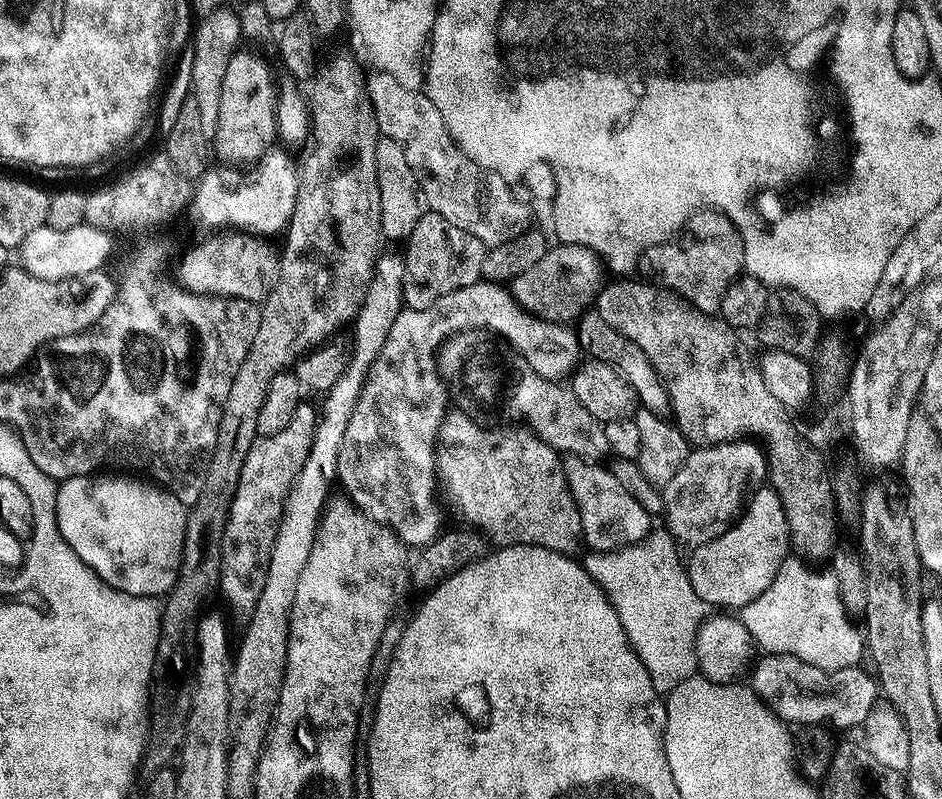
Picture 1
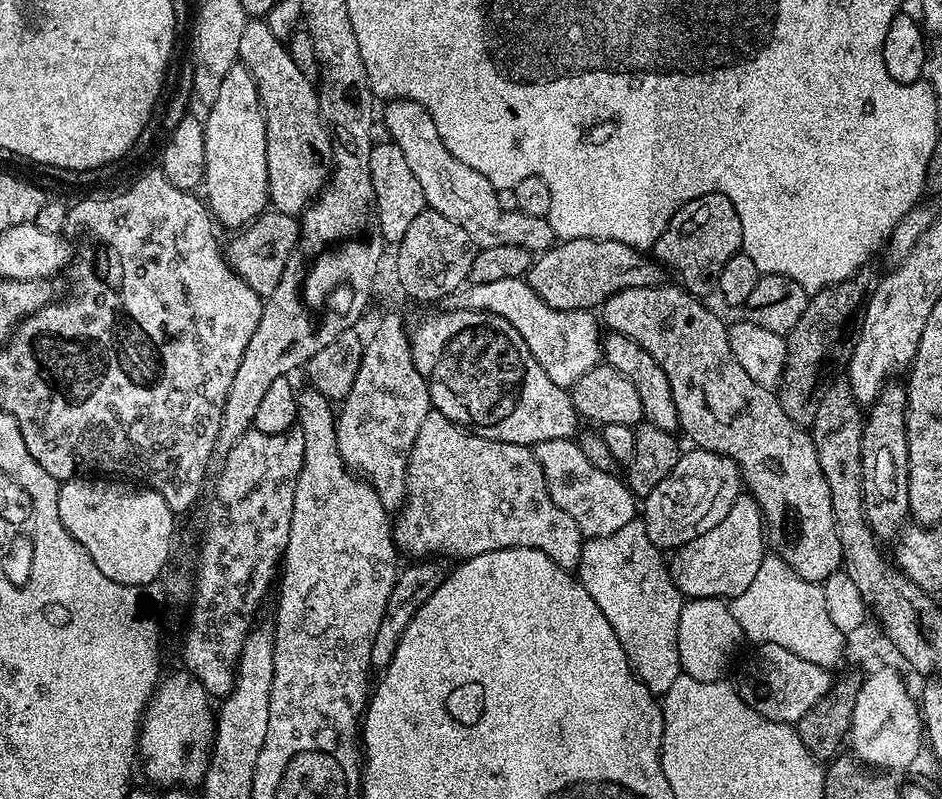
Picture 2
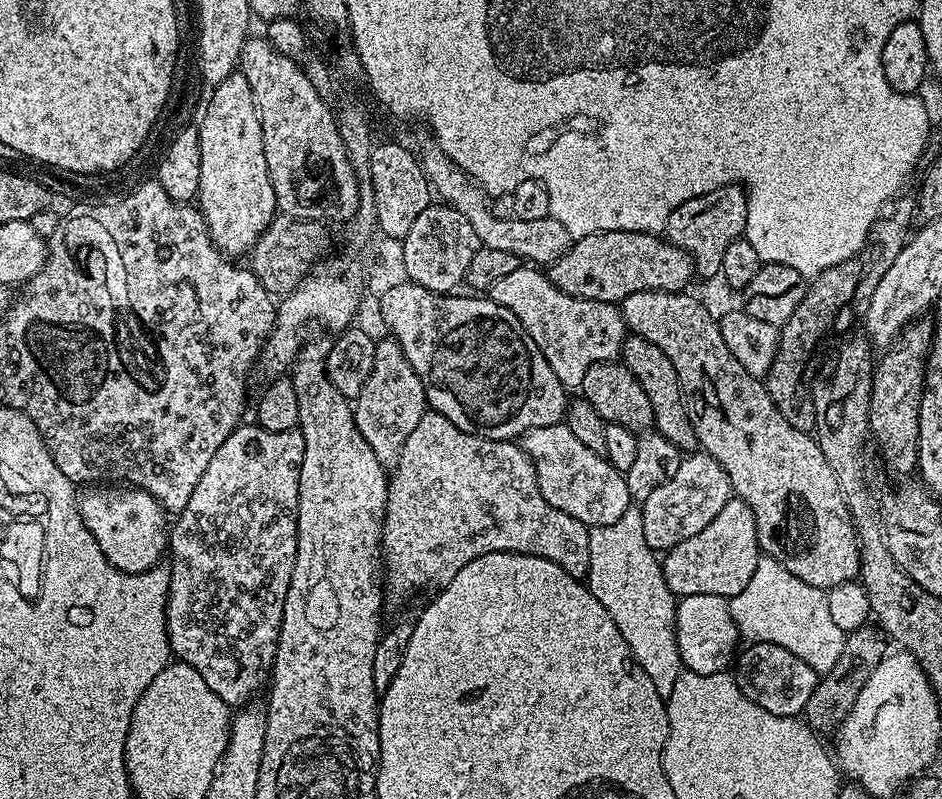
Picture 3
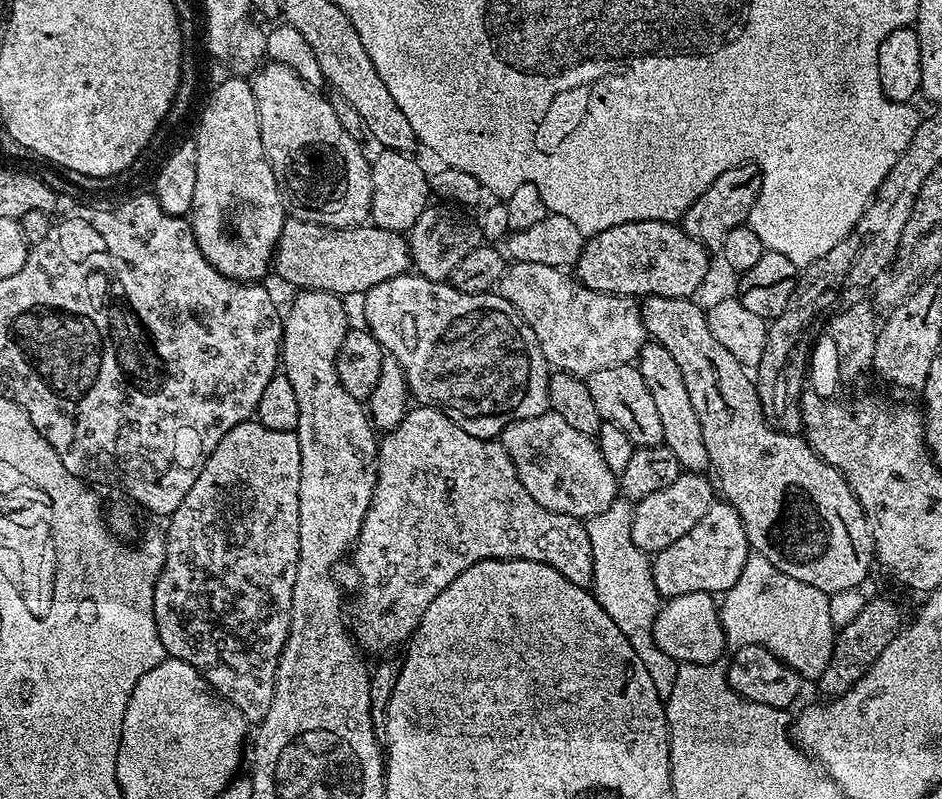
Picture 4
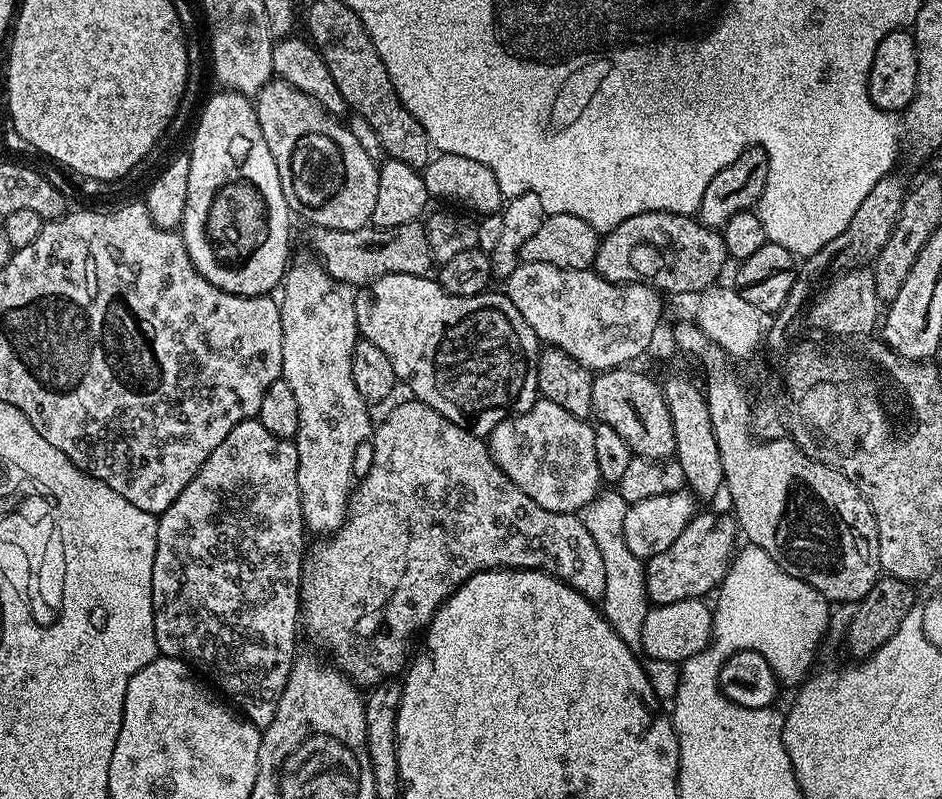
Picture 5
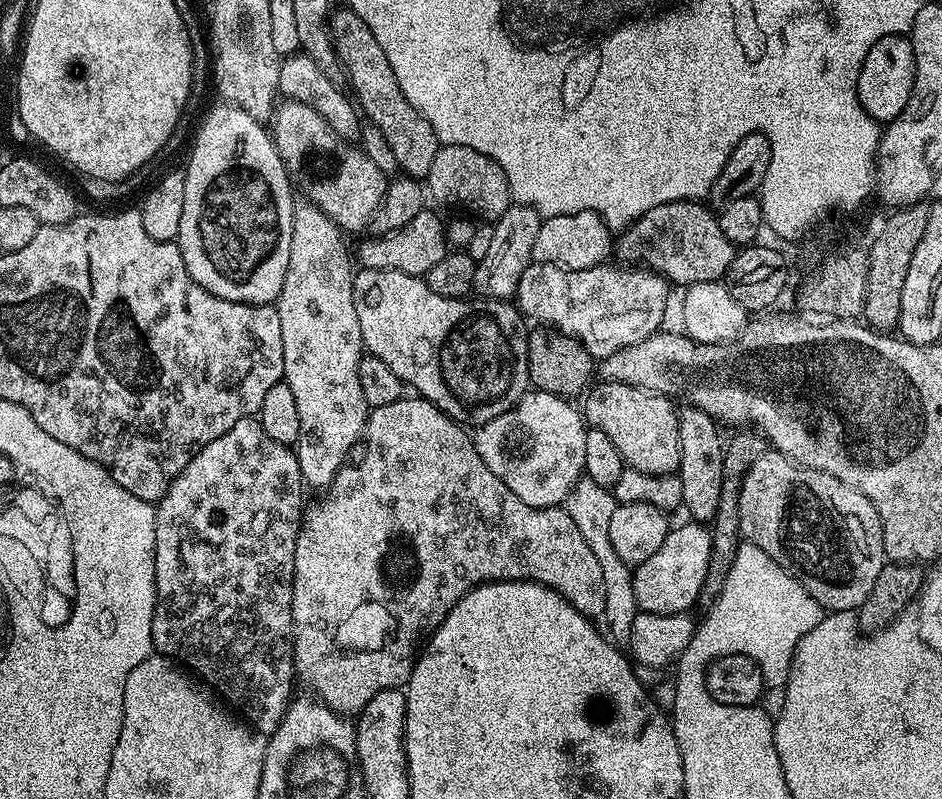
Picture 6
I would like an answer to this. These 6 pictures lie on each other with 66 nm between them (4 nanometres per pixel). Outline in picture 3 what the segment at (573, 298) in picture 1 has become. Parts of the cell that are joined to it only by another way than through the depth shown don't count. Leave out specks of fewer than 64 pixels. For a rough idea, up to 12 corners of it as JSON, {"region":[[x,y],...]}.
{"region":[[650,232],[573,239],[546,272],[583,300],[682,292],[690,254]]}

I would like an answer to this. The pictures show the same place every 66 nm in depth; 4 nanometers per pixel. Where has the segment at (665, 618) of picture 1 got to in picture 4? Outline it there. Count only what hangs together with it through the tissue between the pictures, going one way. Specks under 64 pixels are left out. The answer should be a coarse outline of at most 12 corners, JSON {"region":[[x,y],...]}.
{"region":[[633,501],[586,521],[596,601],[661,698],[678,661],[652,637],[662,597],[634,546]]}

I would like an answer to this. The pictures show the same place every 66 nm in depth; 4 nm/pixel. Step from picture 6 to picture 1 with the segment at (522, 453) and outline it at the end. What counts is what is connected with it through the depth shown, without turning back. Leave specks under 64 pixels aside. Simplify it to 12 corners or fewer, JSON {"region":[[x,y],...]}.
{"region":[[562,464],[583,543],[643,540],[653,517],[607,467]]}

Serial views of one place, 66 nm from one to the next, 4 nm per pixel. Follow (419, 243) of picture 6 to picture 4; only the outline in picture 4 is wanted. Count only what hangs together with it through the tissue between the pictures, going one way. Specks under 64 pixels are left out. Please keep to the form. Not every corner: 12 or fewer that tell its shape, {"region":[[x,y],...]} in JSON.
{"region":[[284,221],[274,272],[366,293],[412,267],[407,235]]}

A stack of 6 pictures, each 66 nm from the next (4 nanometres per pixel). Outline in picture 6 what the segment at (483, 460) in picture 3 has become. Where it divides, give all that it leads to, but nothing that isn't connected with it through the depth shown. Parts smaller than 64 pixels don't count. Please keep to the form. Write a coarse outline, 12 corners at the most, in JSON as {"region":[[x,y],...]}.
{"region":[[378,406],[302,513],[292,667],[333,712],[403,689],[477,584],[589,618],[606,581],[465,425]]}

